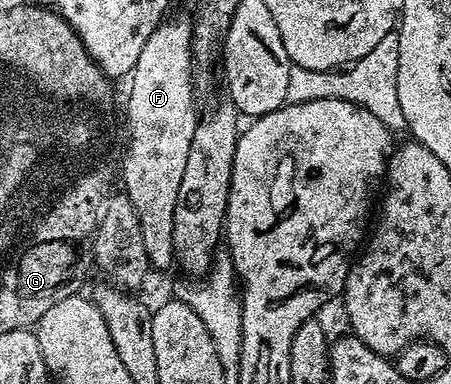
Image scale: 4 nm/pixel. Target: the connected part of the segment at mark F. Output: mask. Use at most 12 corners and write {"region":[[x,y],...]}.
{"region":[[162,21],[129,75],[121,185],[152,270],[197,124],[193,25]]}

